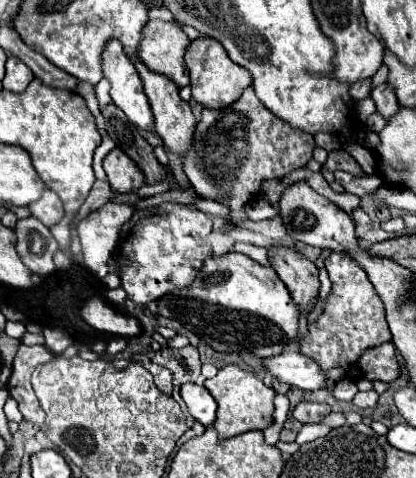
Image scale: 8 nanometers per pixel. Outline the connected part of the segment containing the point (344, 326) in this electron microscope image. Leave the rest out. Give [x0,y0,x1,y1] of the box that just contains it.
[300,252,392,382]

